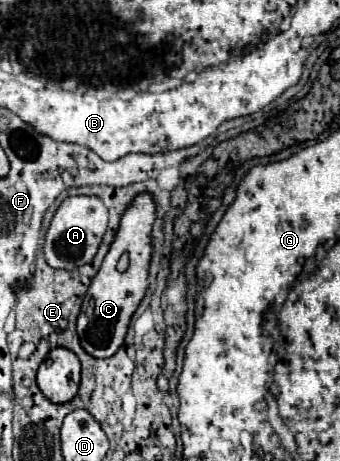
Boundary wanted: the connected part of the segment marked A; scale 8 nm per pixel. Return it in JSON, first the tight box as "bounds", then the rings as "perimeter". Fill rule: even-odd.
{"bounds":[43,196,107,270],"perimeter":[[[95,196],[65,198],[61,206],[57,208],[51,220],[51,226],[47,230],[47,236],[45,236],[43,254],[45,254],[47,264],[57,270],[71,270],[71,268],[89,264],[99,250],[105,230],[107,230],[107,208],[99,198]]]}

